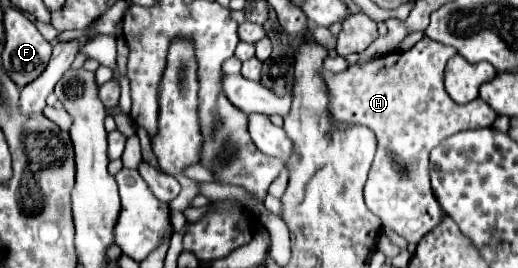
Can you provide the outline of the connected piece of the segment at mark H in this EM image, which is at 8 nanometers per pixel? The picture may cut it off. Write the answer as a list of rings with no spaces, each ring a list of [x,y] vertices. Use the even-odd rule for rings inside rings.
[[[424,37],[408,51],[352,65],[342,73],[320,69],[320,77],[328,89],[328,117],[336,127],[364,125],[376,135],[376,159],[364,187],[368,209],[382,219],[384,229],[398,233],[408,243],[418,243],[446,217],[430,187],[428,155],[432,147],[458,131],[490,127],[498,117],[482,99],[458,105],[448,97],[442,81],[444,65],[452,55],[456,55],[454,47]]]

